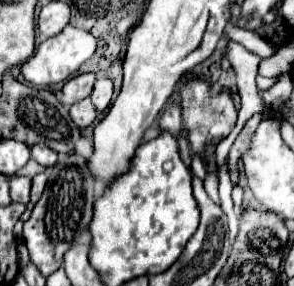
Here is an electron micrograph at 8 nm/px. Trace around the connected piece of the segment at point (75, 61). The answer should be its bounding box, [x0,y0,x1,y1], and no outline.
[21,25,95,87]

